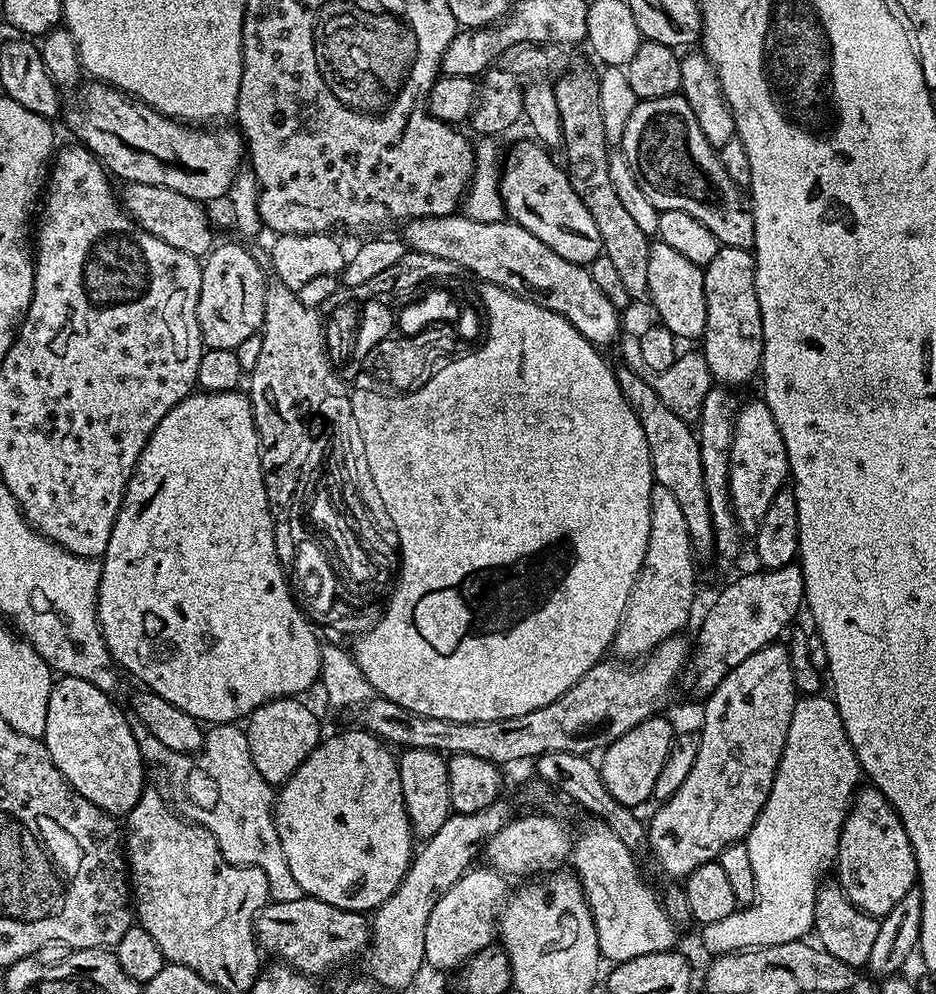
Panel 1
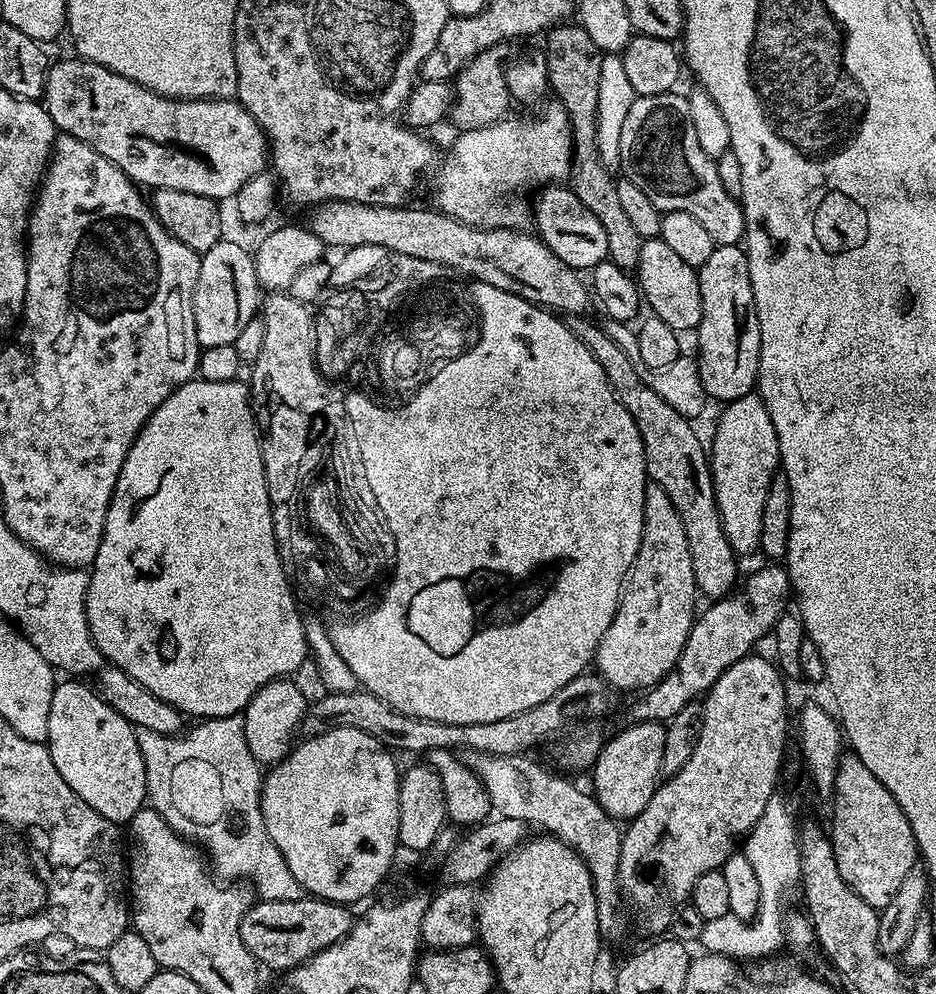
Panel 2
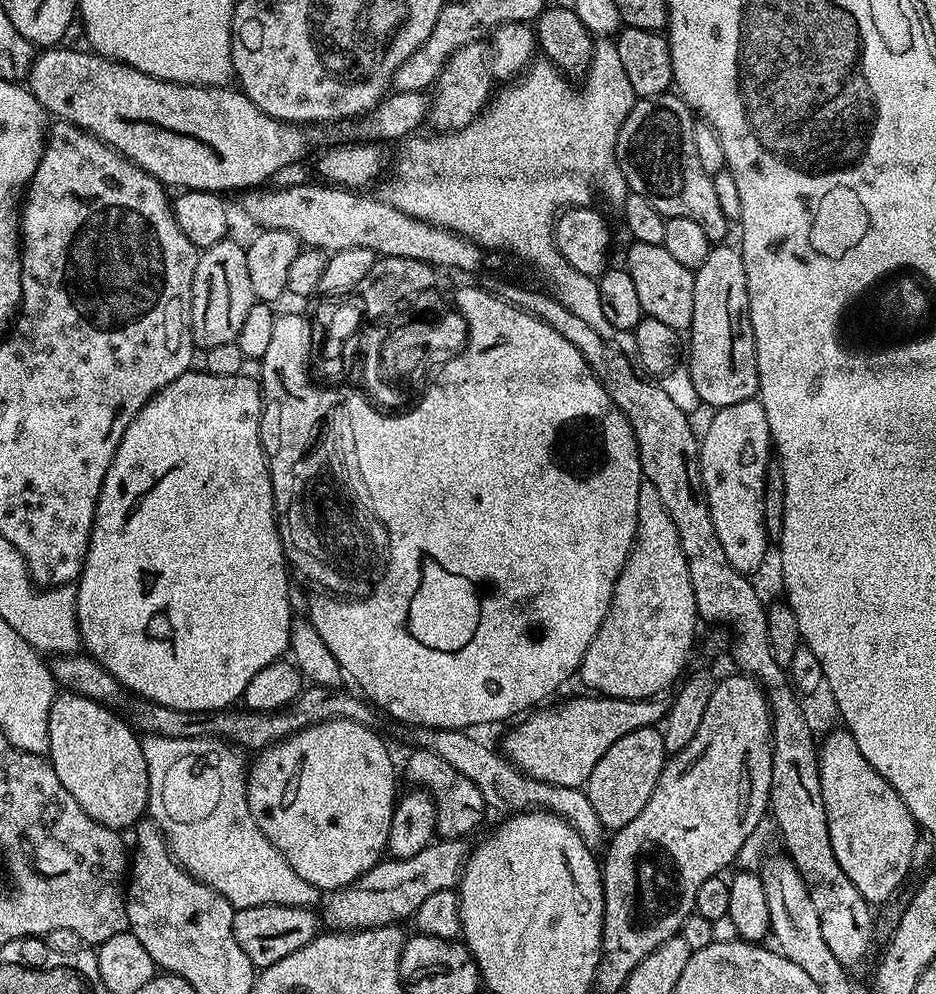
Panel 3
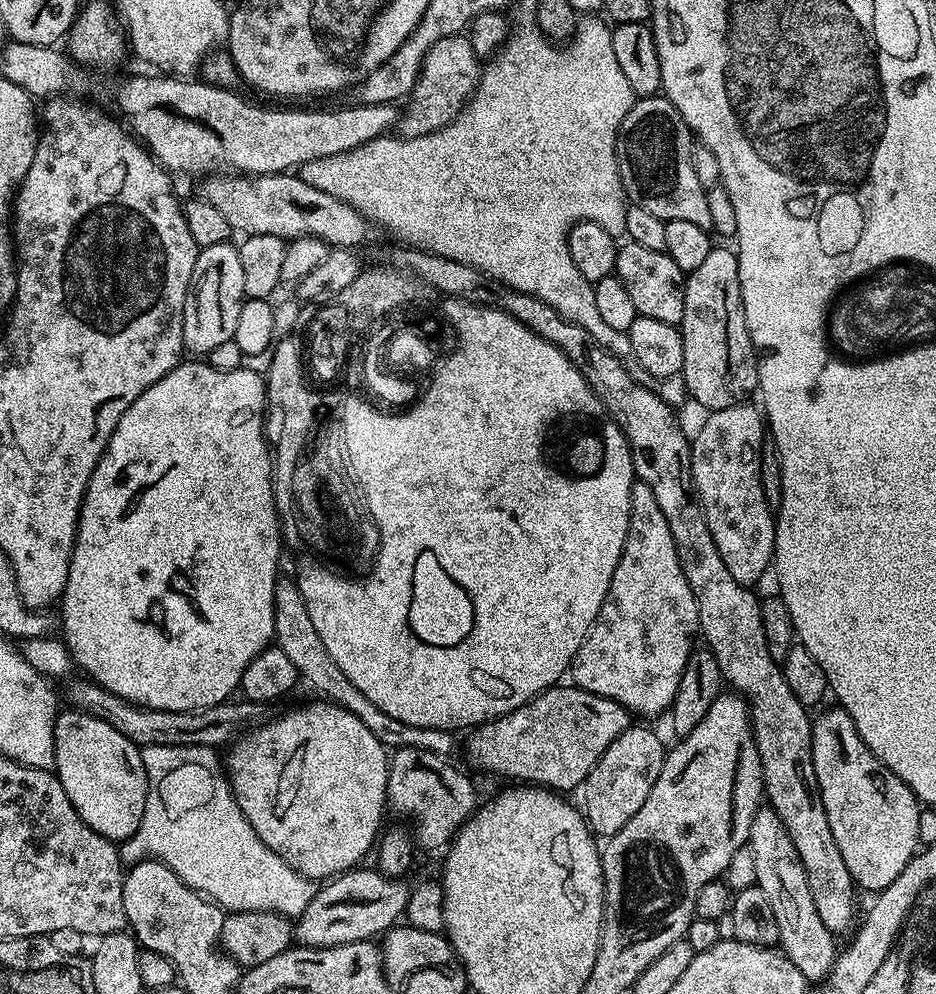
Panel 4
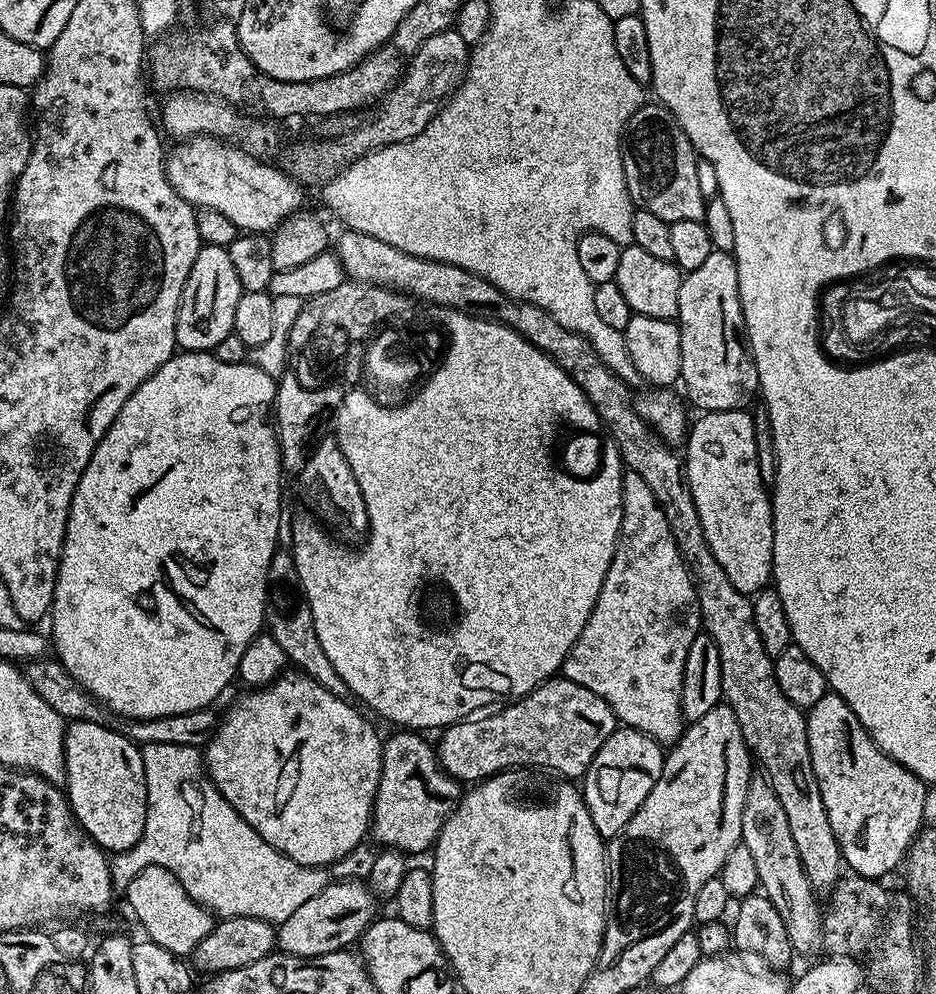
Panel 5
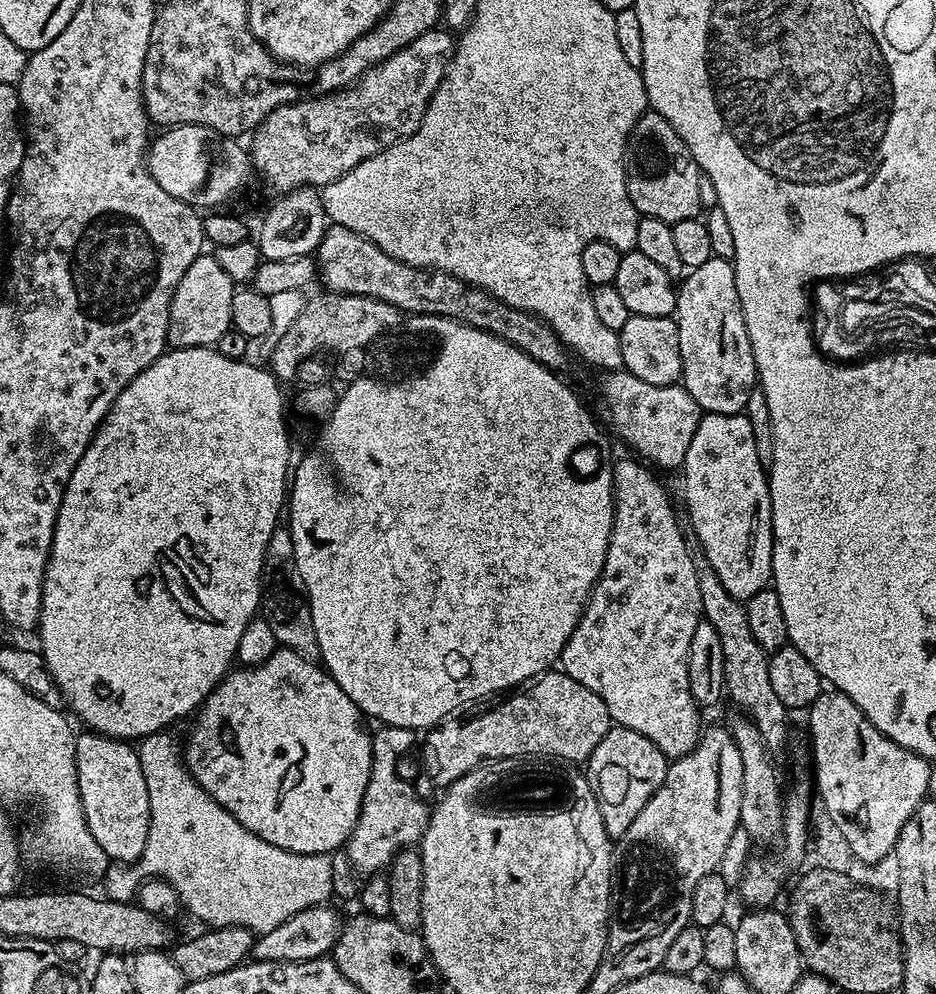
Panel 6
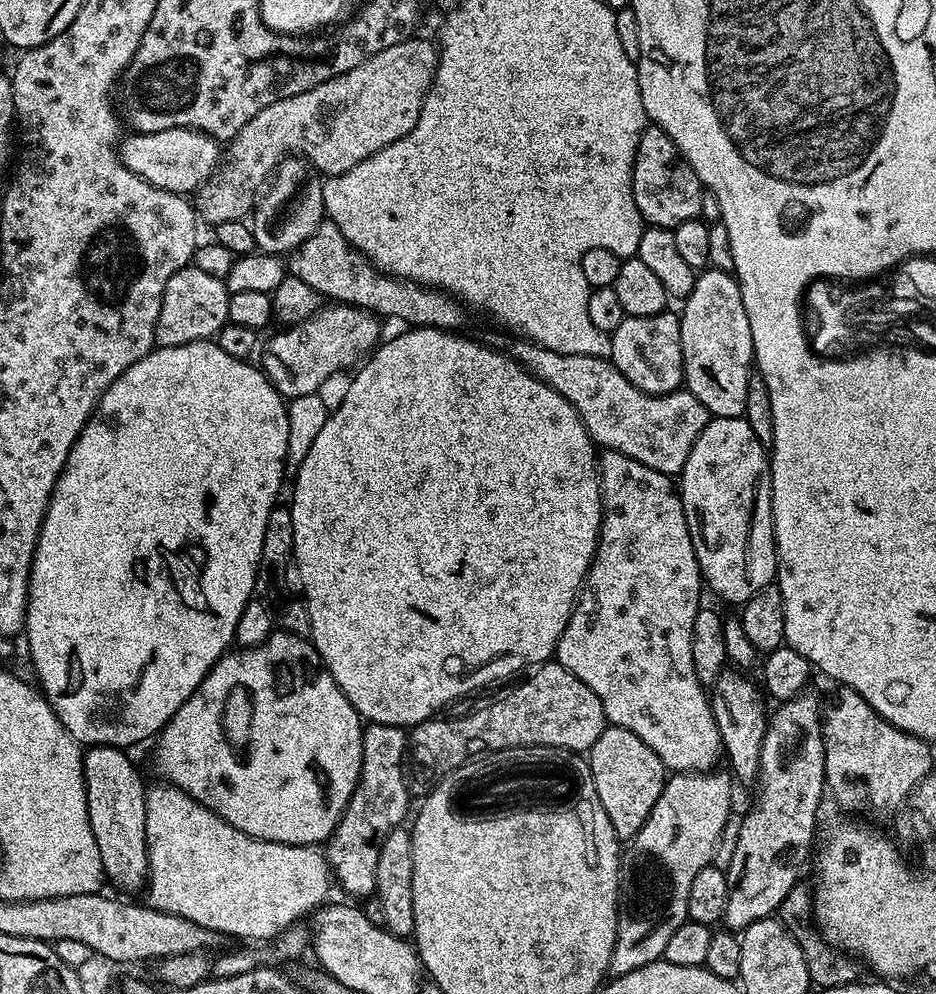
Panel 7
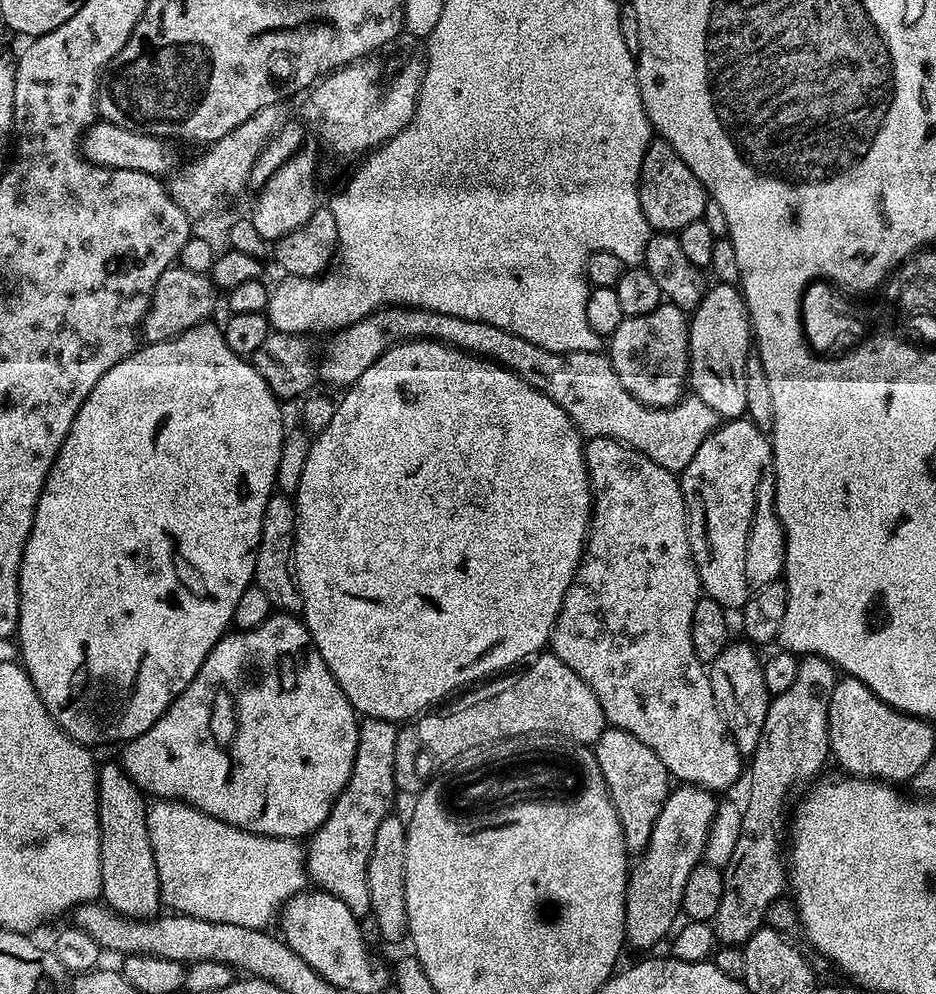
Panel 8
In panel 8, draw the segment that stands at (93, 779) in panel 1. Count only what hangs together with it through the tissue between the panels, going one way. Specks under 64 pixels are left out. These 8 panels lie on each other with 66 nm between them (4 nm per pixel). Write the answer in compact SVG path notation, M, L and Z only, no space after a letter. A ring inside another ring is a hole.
M101 763L96 778L98 782L98 822L100 823L100 865L103 903L113 908L119 916L133 920L152 918L161 911L158 866L148 837L148 809L145 793L120 767L119 763Z

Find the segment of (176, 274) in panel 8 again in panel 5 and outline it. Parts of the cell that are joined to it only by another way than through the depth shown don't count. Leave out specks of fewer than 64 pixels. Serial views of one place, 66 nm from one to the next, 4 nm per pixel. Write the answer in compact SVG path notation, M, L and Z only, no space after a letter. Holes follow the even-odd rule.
M204 244L184 283L178 306L176 346L185 352L215 350L222 338L232 335L234 309L238 307L241 286L227 248Z

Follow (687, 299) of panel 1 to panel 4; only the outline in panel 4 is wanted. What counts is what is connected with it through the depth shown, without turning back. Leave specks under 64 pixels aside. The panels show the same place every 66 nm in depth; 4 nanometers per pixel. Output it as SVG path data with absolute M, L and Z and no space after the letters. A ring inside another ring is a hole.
M628 240L616 249L615 276L626 286L626 291L634 301L636 315L646 318L658 318L658 322L670 322L679 326L682 322L682 310L686 310L684 297L685 272L674 263L667 252L650 250L638 246L638 242Z

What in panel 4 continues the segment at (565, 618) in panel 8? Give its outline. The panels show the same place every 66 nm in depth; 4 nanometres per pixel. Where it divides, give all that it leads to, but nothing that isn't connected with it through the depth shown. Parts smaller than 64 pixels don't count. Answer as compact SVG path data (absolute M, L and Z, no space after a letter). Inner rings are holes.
M636 482L630 490L630 526L626 534L626 542L622 550L622 558L614 570L614 578L610 578L610 590L606 594L606 602L602 602L602 610L598 618L592 624L592 629L586 634L578 654L574 654L570 669L571 683L575 687L586 690L590 694L598 694L618 702L629 713L640 716L660 716L671 709L674 702L674 694L678 694L678 682L682 682L682 674L690 654L694 651L694 645L698 640L700 623L698 622L698 606L690 586L686 582L686 574L682 574L682 566L678 562L678 550L674 550L674 538L670 538L670 526L666 526L666 517L662 515L662 509L658 507L658 498L654 498L654 493L650 491L650 486Z

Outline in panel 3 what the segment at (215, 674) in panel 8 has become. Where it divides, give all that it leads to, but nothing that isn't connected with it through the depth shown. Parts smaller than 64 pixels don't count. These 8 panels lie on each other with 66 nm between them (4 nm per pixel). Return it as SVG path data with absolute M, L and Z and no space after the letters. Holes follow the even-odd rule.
M327 720L321 724L315 724L302 729L295 736L277 740L275 744L269 744L259 753L256 761L251 761L247 769L248 774L248 801L250 802L250 814L254 814L254 822L258 822L258 830L270 838L270 842L283 854L286 862L306 882L320 889L321 893L335 892L337 888L344 888L350 882L354 882L362 874L370 871L375 864L380 863L385 855L387 836L390 834L392 812L395 810L398 793L396 794L396 768L392 765L392 756L388 748L372 733L373 729L366 724L350 722L349 720Z

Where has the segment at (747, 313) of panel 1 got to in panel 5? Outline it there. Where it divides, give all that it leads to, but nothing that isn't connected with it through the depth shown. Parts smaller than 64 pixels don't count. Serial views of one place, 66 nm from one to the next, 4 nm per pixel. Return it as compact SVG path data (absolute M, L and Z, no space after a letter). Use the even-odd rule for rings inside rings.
M714 250L710 258L698 266L698 270L687 273L681 279L676 320L682 338L680 380L687 399L691 403L693 400L704 412L748 406L752 395L757 395L760 379L744 330L738 270L733 253Z

